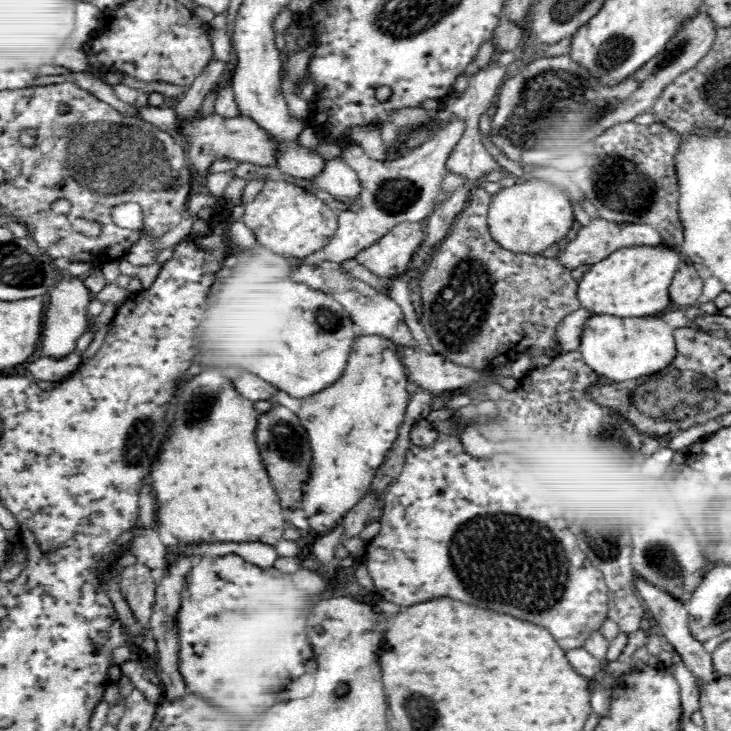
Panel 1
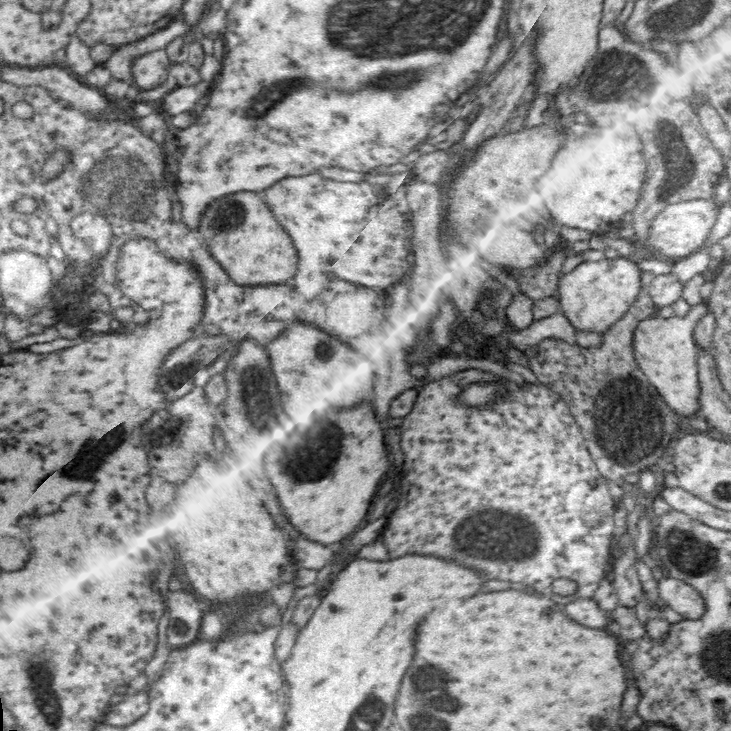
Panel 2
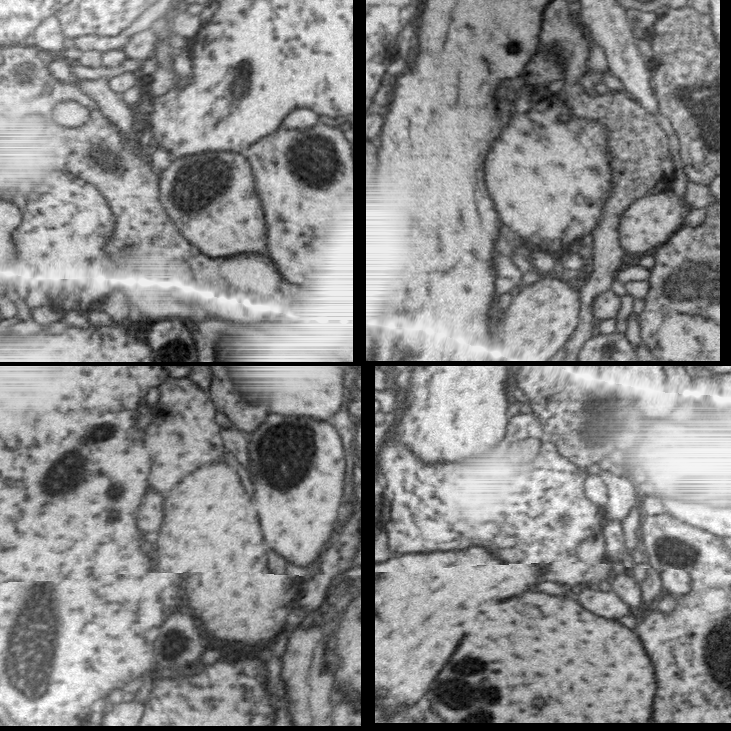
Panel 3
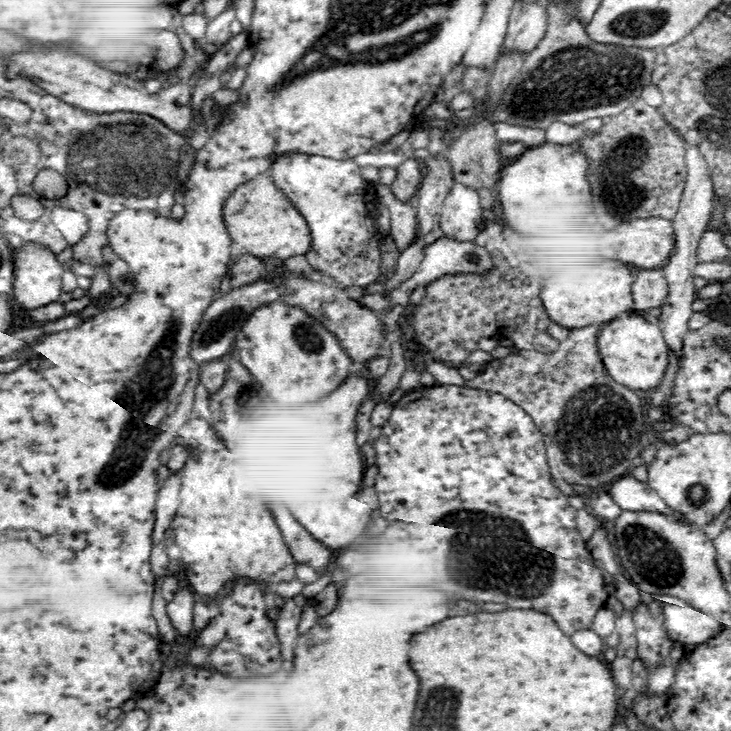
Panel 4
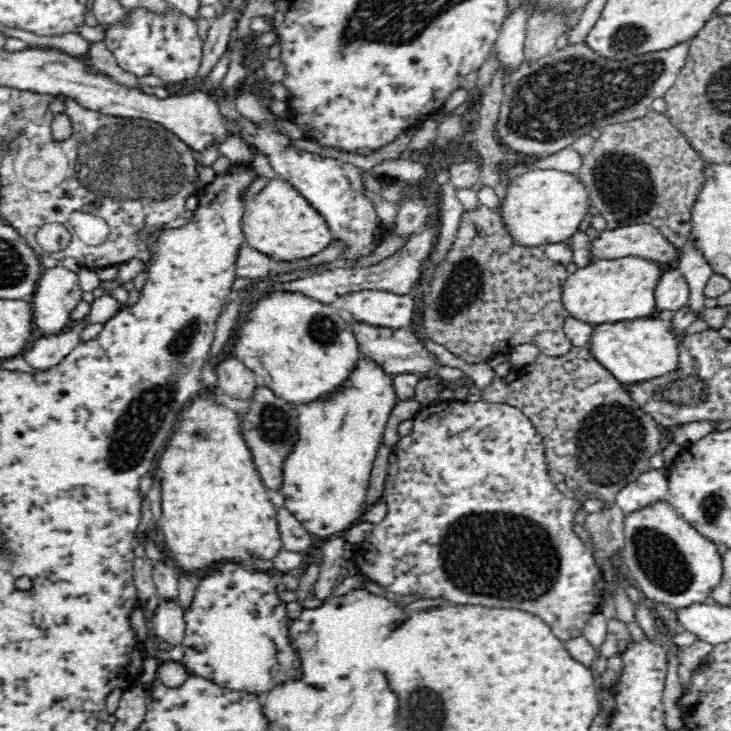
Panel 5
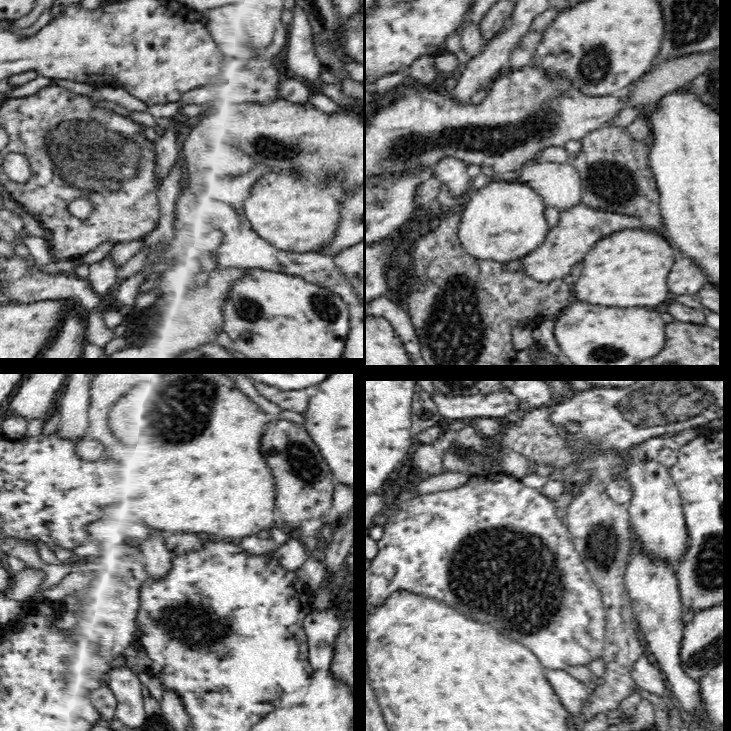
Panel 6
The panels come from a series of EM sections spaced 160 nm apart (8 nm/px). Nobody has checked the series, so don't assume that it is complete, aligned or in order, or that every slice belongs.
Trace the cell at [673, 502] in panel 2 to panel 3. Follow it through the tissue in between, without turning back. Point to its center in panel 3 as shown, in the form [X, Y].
[728, 522]

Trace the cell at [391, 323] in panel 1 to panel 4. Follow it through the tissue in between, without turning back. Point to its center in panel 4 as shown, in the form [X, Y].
[445, 257]

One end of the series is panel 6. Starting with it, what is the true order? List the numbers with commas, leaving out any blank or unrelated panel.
6, 1, 5, 4, 2, 3

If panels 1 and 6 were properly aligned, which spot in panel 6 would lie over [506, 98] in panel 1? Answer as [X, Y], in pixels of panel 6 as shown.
[499, 82]

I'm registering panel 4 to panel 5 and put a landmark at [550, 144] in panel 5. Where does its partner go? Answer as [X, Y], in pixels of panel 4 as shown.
[539, 139]

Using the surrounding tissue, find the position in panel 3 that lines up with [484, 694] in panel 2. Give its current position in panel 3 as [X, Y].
[522, 688]

